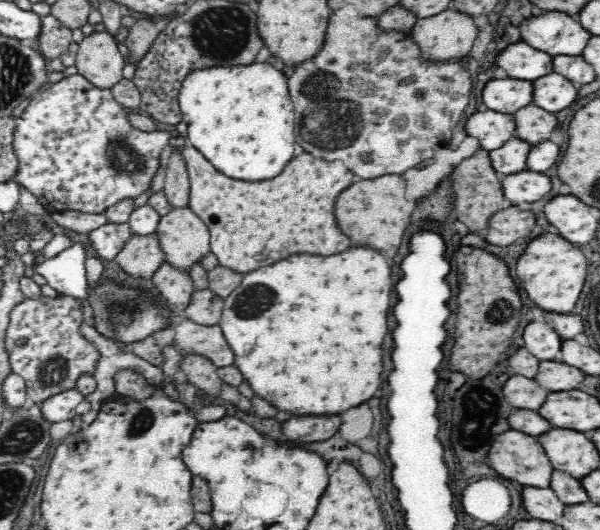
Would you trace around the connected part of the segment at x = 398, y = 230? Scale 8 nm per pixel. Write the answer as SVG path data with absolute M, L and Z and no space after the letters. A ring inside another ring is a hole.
M388 174L376 180L359 179L348 190L344 190L344 194L340 194L336 202L336 220L340 230L356 246L372 246L394 258L410 226L410 214L414 209L413 202L406 199L406 182L403 175Z

